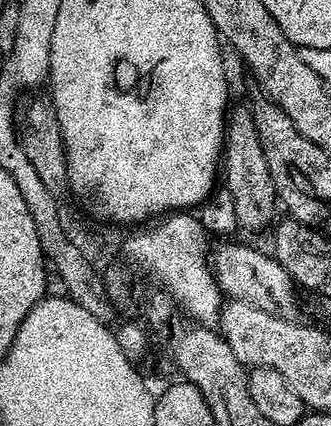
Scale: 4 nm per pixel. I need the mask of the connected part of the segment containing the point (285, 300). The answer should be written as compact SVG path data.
M227 240L219 251L212 253L209 265L219 282L219 288L228 299L244 302L253 308L261 308L261 312L276 314L278 318L294 319L299 310L297 287L289 272L281 268L281 264L270 253L262 254L251 246L242 246L239 242Z

